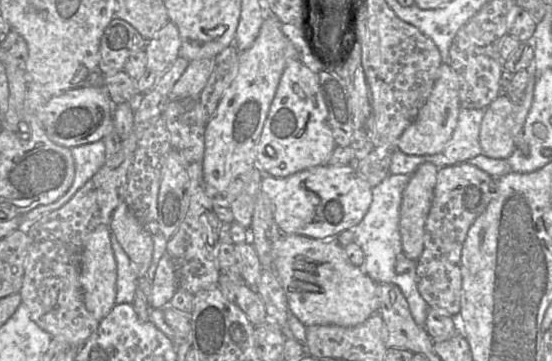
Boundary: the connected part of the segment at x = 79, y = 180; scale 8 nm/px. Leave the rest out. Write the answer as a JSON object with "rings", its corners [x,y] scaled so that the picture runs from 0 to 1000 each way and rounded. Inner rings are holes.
{"rings":[[[185,388],[130,410],[129,418],[136,452],[136,488],[129,518],[100,560],[87,568],[69,571],[45,590],[38,601],[40,629],[45,629],[54,615],[111,576],[190,454],[190,399]]]}

